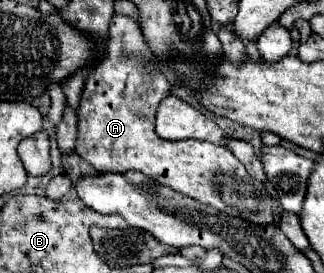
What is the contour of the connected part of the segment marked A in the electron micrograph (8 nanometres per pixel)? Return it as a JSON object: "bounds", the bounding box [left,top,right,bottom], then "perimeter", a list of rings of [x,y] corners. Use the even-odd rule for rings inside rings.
{"bounds":[77,16,275,226],"perimeter":[[[127,16],[111,18],[107,56],[97,66],[99,68],[95,68],[85,80],[81,104],[77,110],[77,154],[83,160],[87,160],[101,174],[137,170],[157,184],[169,186],[225,214],[261,226],[275,224],[275,198],[265,190],[263,184],[259,184],[257,192],[257,186],[251,182],[245,166],[235,160],[231,150],[193,138],[183,142],[169,142],[157,136],[155,114],[161,100],[171,92],[171,84],[157,66],[155,54],[145,42],[137,22]]]}

